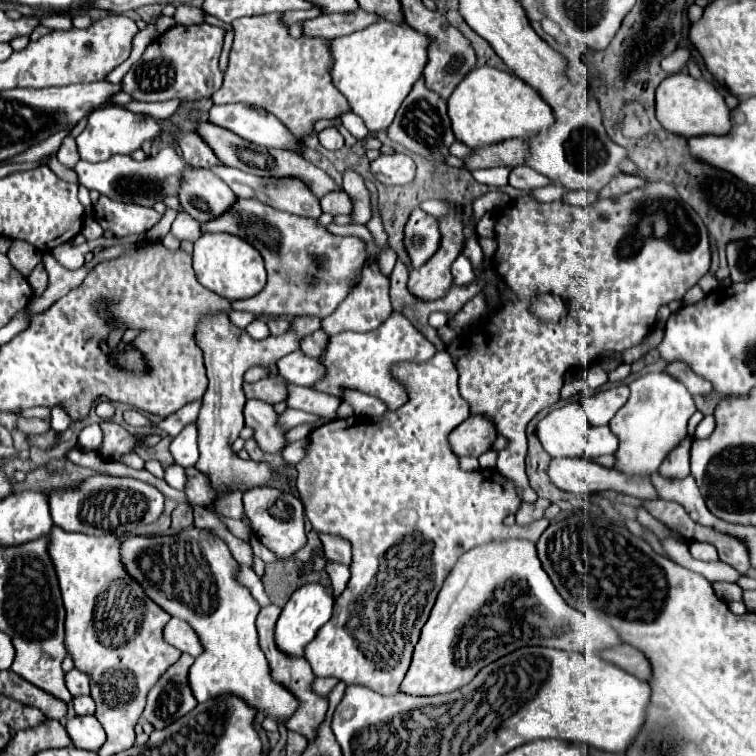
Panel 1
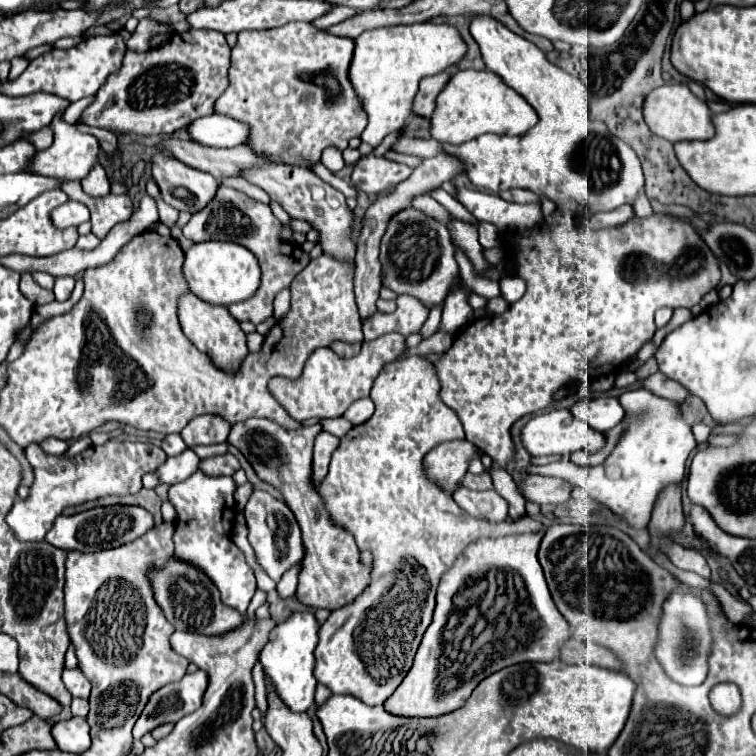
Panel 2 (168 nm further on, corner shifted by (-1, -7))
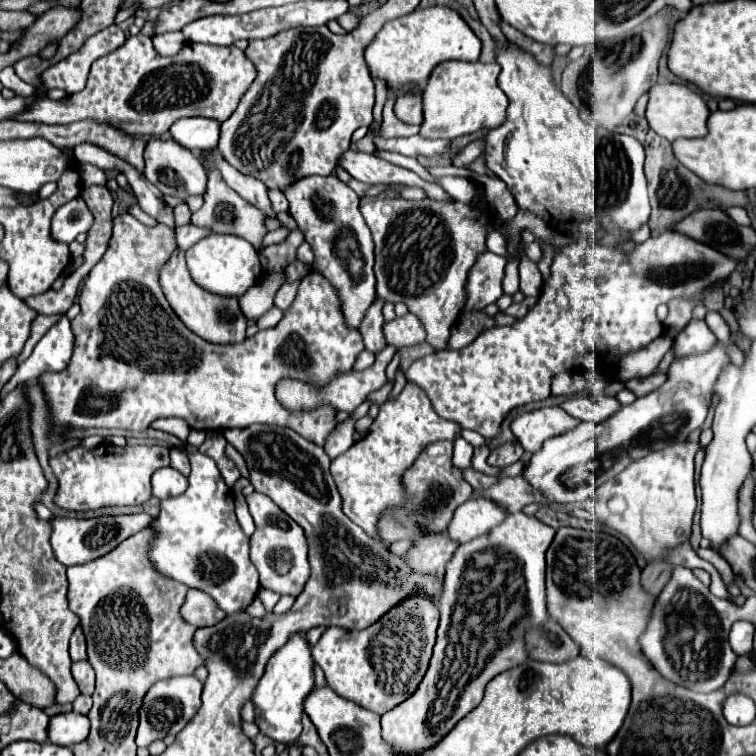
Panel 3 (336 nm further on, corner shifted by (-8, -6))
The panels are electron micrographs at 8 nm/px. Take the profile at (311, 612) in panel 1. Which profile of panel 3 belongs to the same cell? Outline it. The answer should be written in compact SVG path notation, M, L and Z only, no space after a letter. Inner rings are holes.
M295 632L267 662L265 674L253 692L253 704L257 710L257 724L261 732L277 742L293 742L299 738L303 726L303 702L315 688L315 660L311 656L311 646L305 632Z

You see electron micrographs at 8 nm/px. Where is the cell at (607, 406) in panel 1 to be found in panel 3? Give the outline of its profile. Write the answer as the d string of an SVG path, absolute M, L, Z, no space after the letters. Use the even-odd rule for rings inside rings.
M575 396L571 400L565 400L561 408L577 420L601 424L611 418L621 408L621 404L613 396Z

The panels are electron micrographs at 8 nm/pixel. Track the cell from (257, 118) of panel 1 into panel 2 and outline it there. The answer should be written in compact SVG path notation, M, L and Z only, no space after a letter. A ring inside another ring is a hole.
M214 113L192 121L188 125L188 135L204 147L236 147L248 139L248 127L226 115Z

